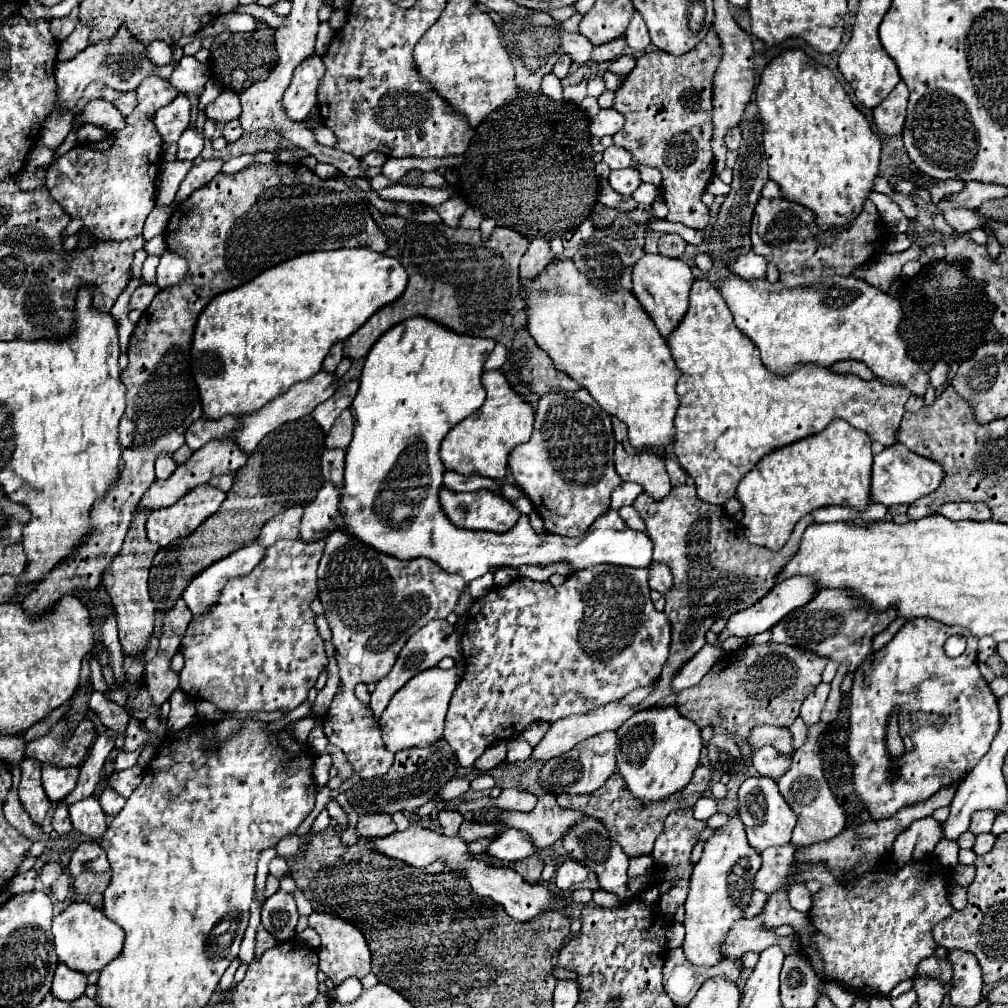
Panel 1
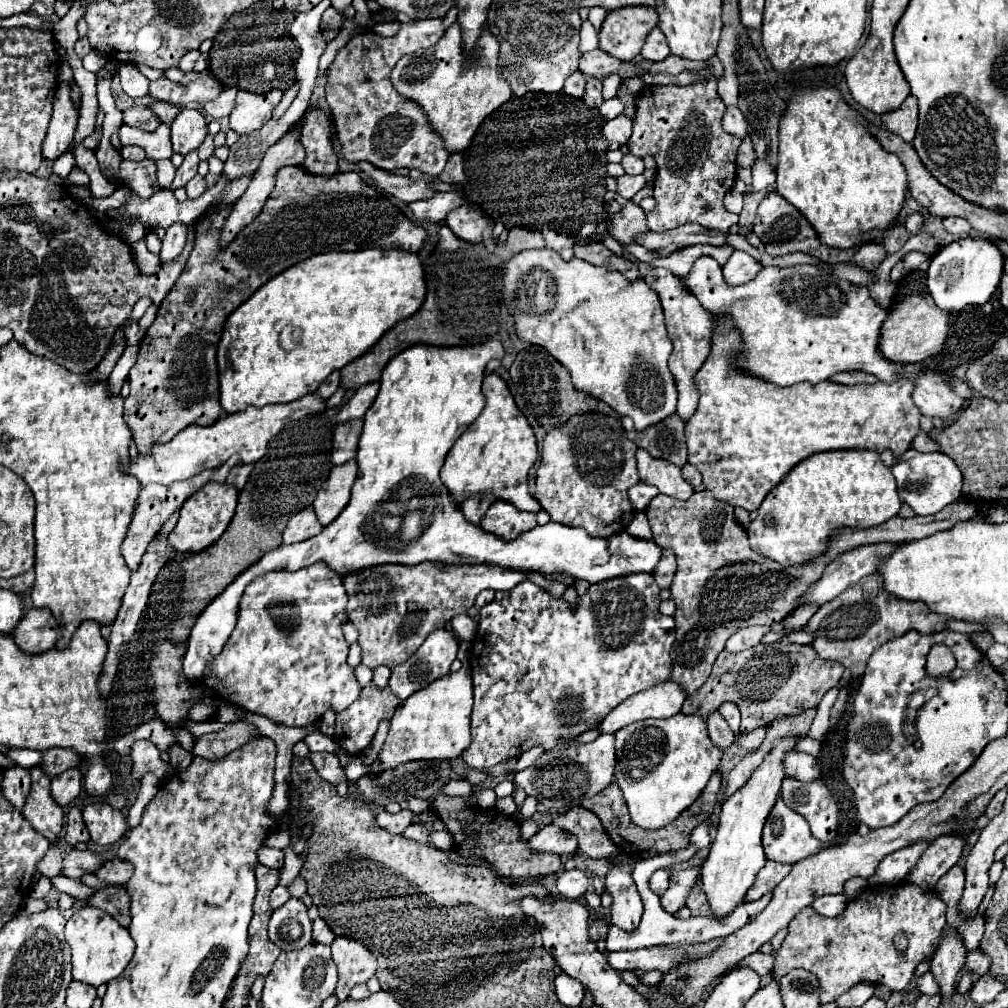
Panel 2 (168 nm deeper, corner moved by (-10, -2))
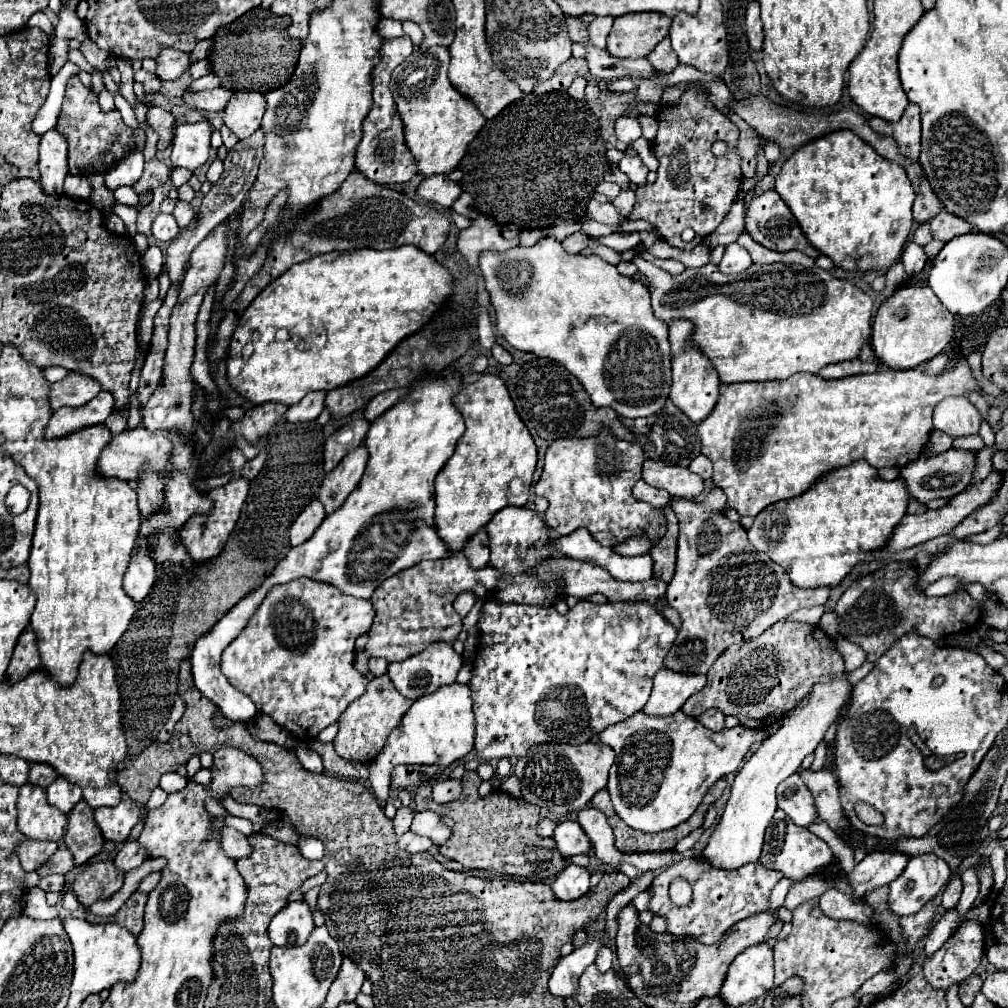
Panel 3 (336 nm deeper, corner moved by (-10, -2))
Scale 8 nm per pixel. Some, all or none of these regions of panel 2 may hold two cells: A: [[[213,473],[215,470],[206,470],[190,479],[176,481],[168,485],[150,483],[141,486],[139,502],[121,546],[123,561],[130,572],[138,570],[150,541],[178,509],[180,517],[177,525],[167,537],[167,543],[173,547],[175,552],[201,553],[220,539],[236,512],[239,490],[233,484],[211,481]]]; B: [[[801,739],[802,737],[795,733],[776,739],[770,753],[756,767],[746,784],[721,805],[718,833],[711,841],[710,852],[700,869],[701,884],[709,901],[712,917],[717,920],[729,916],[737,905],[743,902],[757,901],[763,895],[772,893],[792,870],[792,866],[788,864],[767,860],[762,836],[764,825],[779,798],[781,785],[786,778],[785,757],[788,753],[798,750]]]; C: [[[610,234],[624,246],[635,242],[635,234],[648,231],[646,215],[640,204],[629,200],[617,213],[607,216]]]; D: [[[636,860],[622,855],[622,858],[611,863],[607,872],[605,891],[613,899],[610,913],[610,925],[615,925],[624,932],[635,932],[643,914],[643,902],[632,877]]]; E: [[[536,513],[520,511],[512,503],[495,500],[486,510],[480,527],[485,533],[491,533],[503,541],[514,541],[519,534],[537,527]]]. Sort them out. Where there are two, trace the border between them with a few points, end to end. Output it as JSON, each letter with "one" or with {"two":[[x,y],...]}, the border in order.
{"A":{"two":[[210,480],[199,488],[180,509]]},"B":{"two":[[767,860],[757,871],[753,882],[745,892],[743,896],[744,901]]},"C":"one","D":"one","E":"one"}

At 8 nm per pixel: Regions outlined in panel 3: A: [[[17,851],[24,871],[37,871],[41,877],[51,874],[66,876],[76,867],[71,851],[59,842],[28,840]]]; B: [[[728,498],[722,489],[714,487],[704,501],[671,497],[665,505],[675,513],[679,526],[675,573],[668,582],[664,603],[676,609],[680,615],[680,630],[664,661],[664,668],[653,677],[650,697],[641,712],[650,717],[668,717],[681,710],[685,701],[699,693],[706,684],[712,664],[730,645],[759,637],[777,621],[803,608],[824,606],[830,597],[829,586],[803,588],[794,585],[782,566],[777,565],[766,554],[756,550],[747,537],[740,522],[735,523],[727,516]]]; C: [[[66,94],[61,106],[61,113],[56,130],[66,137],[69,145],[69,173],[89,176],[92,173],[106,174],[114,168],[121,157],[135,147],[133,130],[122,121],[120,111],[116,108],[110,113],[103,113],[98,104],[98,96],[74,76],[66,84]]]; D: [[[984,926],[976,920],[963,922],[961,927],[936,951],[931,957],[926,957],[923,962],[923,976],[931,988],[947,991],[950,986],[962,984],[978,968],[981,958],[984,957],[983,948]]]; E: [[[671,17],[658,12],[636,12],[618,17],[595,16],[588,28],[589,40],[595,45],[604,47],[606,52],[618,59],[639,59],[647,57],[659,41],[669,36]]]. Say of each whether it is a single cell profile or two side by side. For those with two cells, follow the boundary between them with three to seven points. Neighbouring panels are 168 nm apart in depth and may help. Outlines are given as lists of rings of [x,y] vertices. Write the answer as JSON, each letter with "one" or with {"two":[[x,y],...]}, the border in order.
{"A":{"two":[[62,846],[53,853],[37,872]]},"B":{"two":[[664,668],[685,674],[706,676]]},"C":"one","D":"one","E":{"two":[[614,18],[608,32],[604,46]]}}

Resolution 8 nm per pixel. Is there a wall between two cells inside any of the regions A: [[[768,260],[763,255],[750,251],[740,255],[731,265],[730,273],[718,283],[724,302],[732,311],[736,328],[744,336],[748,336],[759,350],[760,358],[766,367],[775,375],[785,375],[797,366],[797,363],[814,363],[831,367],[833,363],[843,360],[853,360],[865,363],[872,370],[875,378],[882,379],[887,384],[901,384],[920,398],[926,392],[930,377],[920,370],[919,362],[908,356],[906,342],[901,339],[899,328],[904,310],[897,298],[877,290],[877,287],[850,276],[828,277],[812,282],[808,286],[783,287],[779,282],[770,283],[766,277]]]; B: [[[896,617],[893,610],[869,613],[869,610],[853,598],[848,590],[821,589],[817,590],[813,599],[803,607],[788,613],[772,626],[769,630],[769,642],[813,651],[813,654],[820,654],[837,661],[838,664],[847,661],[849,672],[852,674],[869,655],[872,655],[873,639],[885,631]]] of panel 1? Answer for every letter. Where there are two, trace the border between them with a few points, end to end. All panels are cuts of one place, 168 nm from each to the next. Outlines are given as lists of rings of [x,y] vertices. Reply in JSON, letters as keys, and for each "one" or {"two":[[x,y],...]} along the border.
{"A":{"two":[[730,273],[735,273],[744,279],[764,278]]},"B":"one"}

